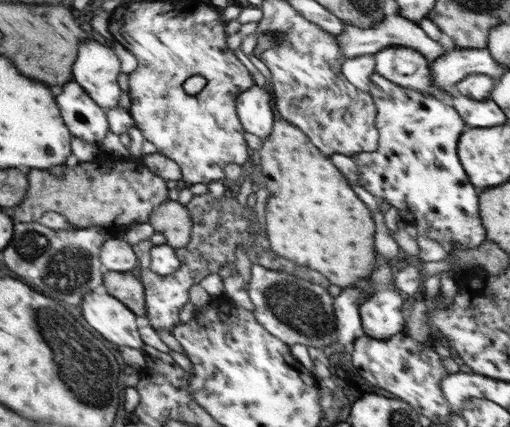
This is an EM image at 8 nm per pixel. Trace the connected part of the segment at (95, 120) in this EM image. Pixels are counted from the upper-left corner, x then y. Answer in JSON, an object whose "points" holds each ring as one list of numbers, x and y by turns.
{"points":[[74,79,57,91,57,103,72,134,99,148,103,147,105,135,110,131,107,110]]}

